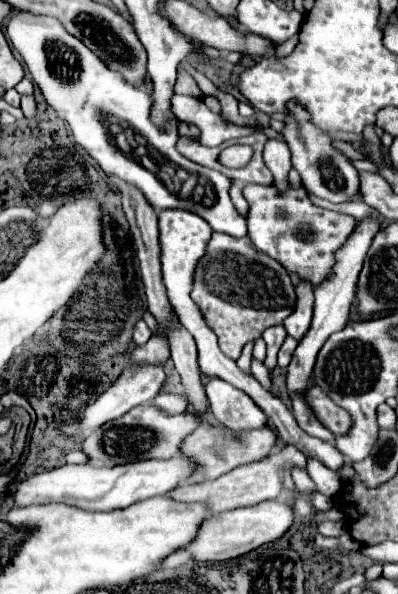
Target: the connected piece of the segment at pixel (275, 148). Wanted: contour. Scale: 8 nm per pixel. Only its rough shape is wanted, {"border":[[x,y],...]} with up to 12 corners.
{"border":[[269,140],[263,162],[275,178],[275,188],[287,190],[291,170],[289,146]]}

